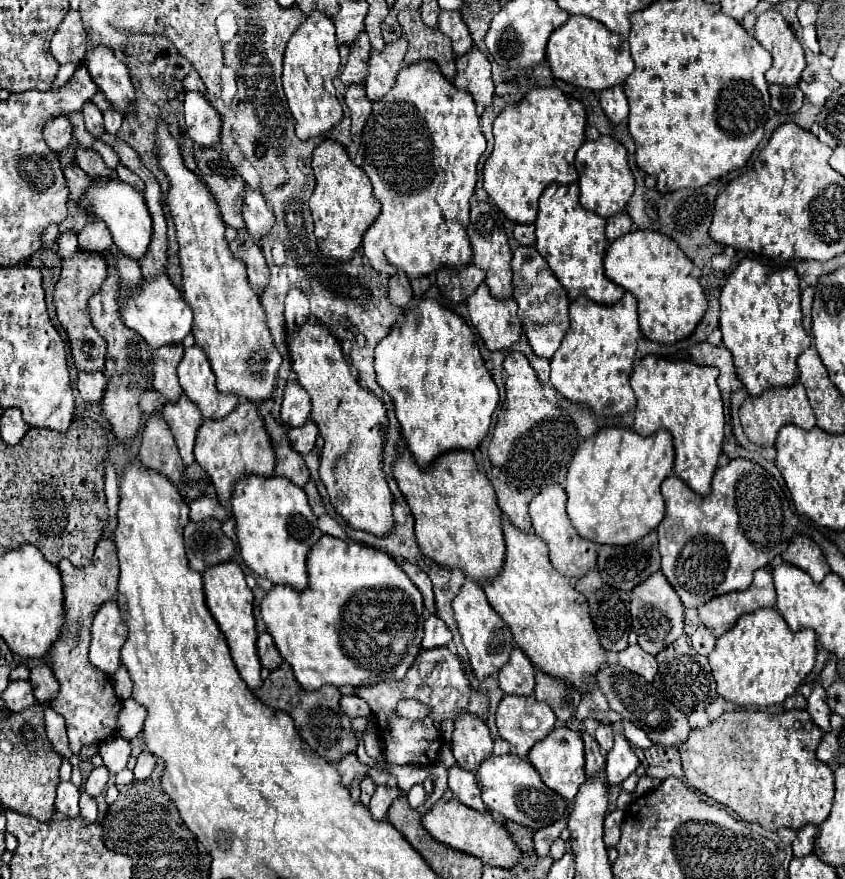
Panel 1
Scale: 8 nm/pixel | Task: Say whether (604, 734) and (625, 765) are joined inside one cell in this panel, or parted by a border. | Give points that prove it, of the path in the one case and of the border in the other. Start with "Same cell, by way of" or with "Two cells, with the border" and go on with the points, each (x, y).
Two cells, with the border (605, 756), (608, 754), (608, 751), (610, 751), (610, 749), (613, 747), (614, 735), (617, 730)

